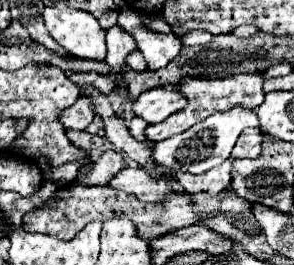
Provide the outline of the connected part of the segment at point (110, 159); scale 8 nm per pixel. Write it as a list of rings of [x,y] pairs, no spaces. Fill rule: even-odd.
[[[106,150],[100,154],[98,162],[90,162],[90,170],[86,170],[86,178],[78,178],[78,184],[84,186],[106,186],[110,184],[110,178],[124,170],[124,164],[116,164],[116,152]]]

